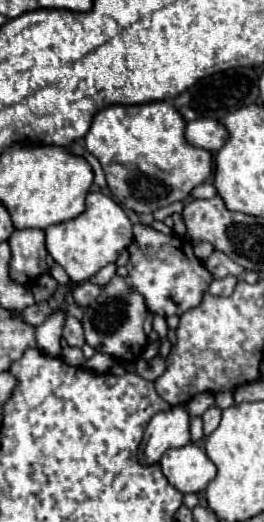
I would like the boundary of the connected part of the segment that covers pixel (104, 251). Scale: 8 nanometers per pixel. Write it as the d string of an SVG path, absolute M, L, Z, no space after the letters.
M100 191L86 195L86 211L64 223L50 225L46 229L46 249L50 257L68 273L70 281L78 285L80 281L92 279L104 265L118 259L118 255L132 243L132 223L122 207Z

